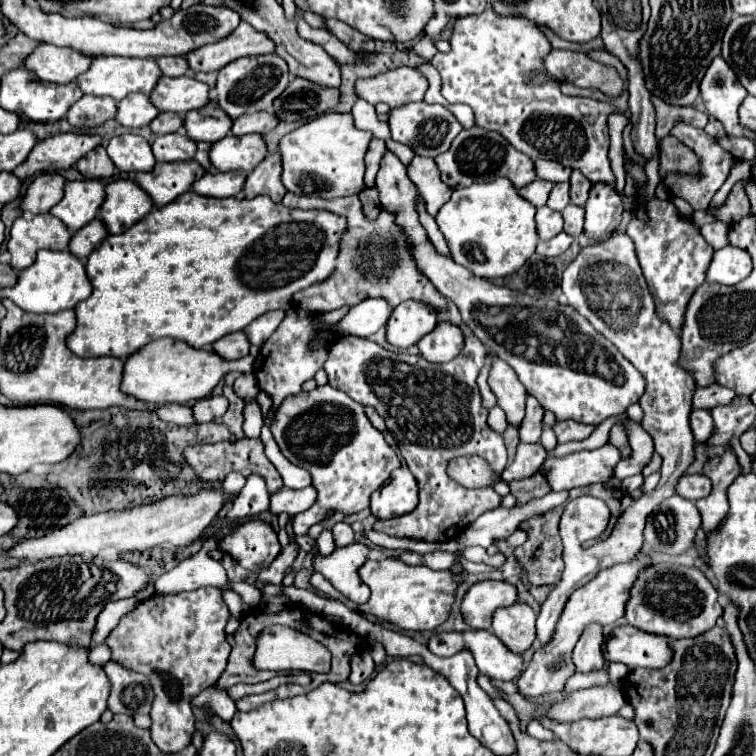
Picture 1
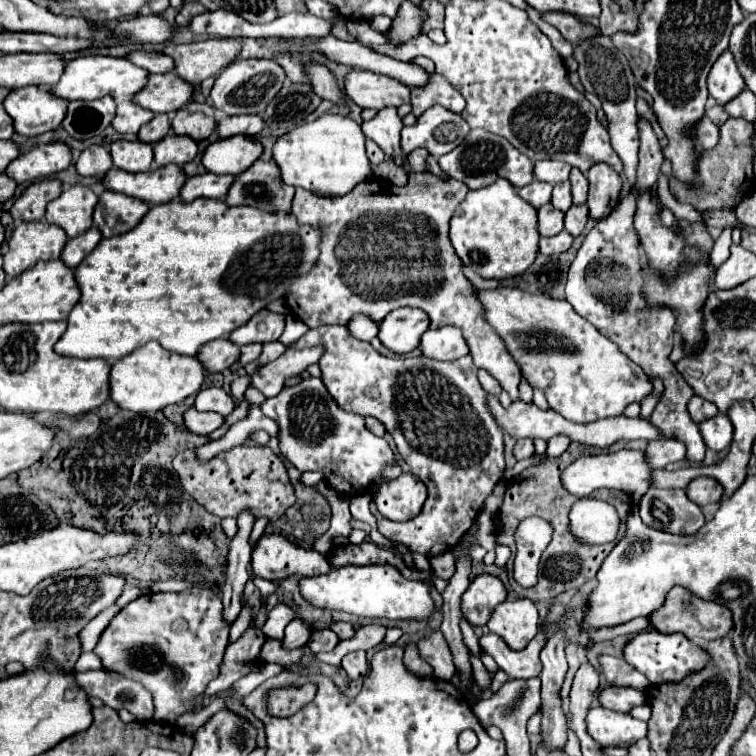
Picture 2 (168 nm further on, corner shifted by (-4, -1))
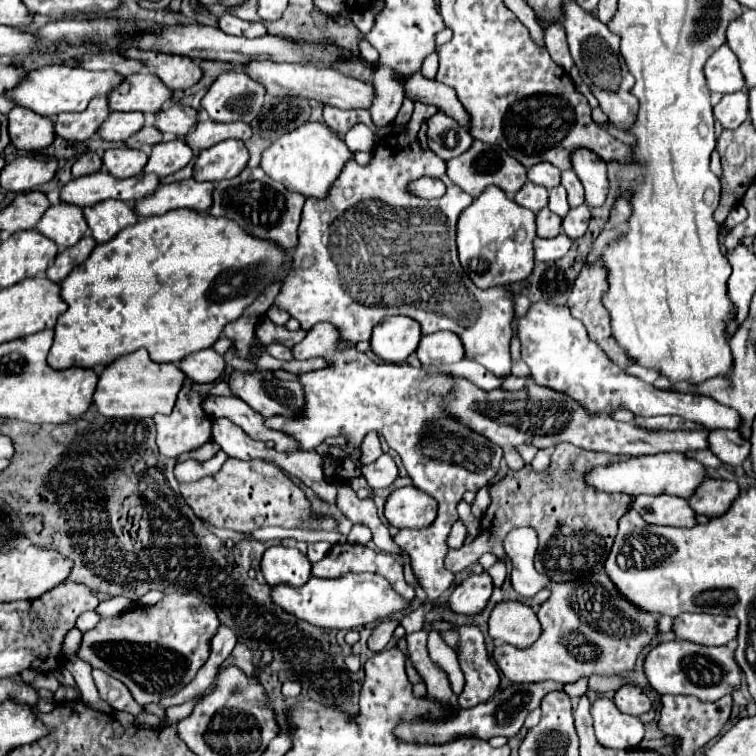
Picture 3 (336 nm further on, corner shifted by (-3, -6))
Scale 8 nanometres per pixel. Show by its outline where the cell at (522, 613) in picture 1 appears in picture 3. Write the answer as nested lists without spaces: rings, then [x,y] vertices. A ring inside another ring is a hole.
[[[503,600],[489,616],[489,636],[499,644],[527,648],[539,638],[539,634],[541,624],[535,612],[523,602]]]

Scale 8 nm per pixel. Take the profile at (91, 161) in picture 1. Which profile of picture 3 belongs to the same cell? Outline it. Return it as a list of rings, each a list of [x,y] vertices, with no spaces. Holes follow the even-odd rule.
[[[85,152],[71,168],[73,172],[73,178],[79,178],[79,176],[87,176],[87,174],[93,174],[101,170],[101,158],[95,154],[95,152]]]

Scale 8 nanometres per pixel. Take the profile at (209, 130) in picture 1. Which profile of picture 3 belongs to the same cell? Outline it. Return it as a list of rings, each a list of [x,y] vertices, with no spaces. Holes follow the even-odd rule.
[[[173,102],[171,106],[159,110],[155,116],[155,128],[163,134],[171,132],[175,136],[185,136],[195,124],[197,124],[197,112],[179,102]]]

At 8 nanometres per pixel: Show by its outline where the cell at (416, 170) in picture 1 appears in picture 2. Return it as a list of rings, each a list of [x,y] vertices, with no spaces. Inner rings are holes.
[[[414,149],[406,159],[408,159],[408,165],[410,165],[410,171],[412,173],[418,173],[418,171],[428,171],[426,169],[426,149]]]

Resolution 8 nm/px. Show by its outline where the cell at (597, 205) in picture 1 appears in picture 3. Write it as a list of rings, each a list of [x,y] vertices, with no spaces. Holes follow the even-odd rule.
[[[573,148],[571,154],[571,166],[573,172],[579,176],[583,188],[585,188],[585,202],[587,206],[603,206],[609,190],[607,182],[607,166],[597,154],[593,154],[589,148]]]

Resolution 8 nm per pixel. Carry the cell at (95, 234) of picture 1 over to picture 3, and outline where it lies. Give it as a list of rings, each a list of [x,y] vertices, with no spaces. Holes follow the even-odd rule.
[[[91,236],[81,238],[81,242],[77,242],[77,246],[65,248],[57,254],[57,258],[53,260],[53,264],[47,268],[47,278],[51,282],[61,282],[77,264],[85,262],[85,258],[91,254],[91,250],[95,248],[97,242],[93,242]]]

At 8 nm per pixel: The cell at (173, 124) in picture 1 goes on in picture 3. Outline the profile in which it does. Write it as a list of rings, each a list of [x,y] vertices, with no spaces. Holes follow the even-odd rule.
[[[143,126],[131,138],[125,140],[127,148],[151,148],[163,140],[163,134],[155,126]]]

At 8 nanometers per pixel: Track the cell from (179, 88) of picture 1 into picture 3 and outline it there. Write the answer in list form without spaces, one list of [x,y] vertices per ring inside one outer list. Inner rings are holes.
[[[137,72],[127,76],[117,88],[109,92],[109,108],[119,112],[157,112],[167,100],[171,100],[171,90],[163,82],[149,74]]]

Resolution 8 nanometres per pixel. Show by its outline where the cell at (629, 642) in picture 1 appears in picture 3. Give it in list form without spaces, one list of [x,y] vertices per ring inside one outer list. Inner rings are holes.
[[[687,640],[663,642],[649,652],[643,668],[645,668],[647,680],[661,696],[685,694],[685,696],[699,698],[701,702],[715,702],[721,696],[731,694],[741,686],[741,666],[735,662],[733,652],[727,646],[709,648]]]

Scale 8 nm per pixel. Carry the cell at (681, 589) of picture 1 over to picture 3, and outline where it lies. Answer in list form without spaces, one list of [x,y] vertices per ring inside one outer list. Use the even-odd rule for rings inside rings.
[[[681,614],[675,618],[675,636],[705,646],[725,646],[737,638],[739,620],[733,616]]]

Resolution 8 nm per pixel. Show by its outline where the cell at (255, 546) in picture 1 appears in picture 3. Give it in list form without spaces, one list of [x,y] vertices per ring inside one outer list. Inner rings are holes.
[[[273,546],[263,554],[261,574],[269,586],[303,586],[311,576],[311,562],[297,548]]]

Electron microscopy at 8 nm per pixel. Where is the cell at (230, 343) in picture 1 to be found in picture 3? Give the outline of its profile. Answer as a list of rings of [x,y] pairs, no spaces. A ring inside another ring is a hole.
[[[207,348],[207,350],[199,350],[199,352],[183,358],[179,362],[179,368],[185,374],[185,378],[189,378],[197,384],[205,384],[205,382],[217,380],[223,374],[225,360],[215,350]]]

